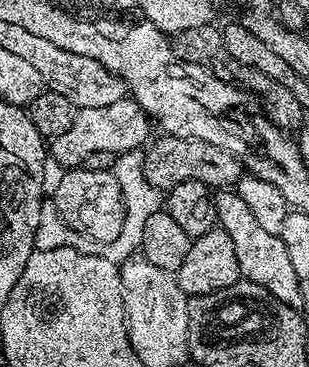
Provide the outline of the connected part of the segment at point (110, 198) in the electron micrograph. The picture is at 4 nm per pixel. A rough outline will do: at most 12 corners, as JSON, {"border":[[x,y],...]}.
{"border":[[69,169],[58,215],[97,243],[116,243],[123,195],[112,171]]}

